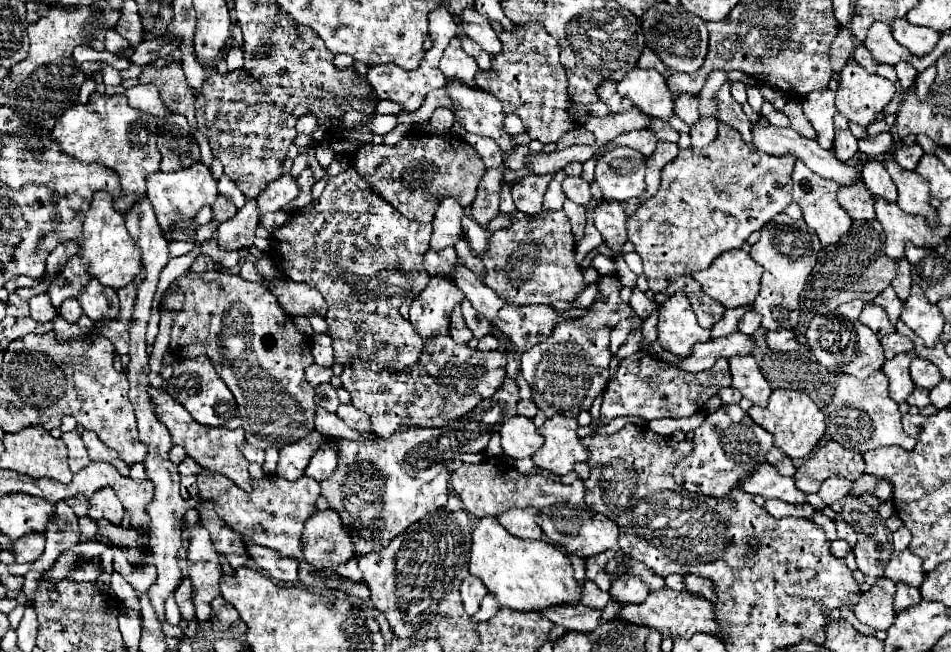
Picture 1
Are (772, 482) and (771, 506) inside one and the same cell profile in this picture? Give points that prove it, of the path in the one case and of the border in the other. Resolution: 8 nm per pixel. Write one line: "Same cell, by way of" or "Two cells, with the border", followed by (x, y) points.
Two cells, with the border (767, 500), (771, 498), (780, 499), (780, 501), (791, 503), (792, 505), (795, 505), (797, 508)

